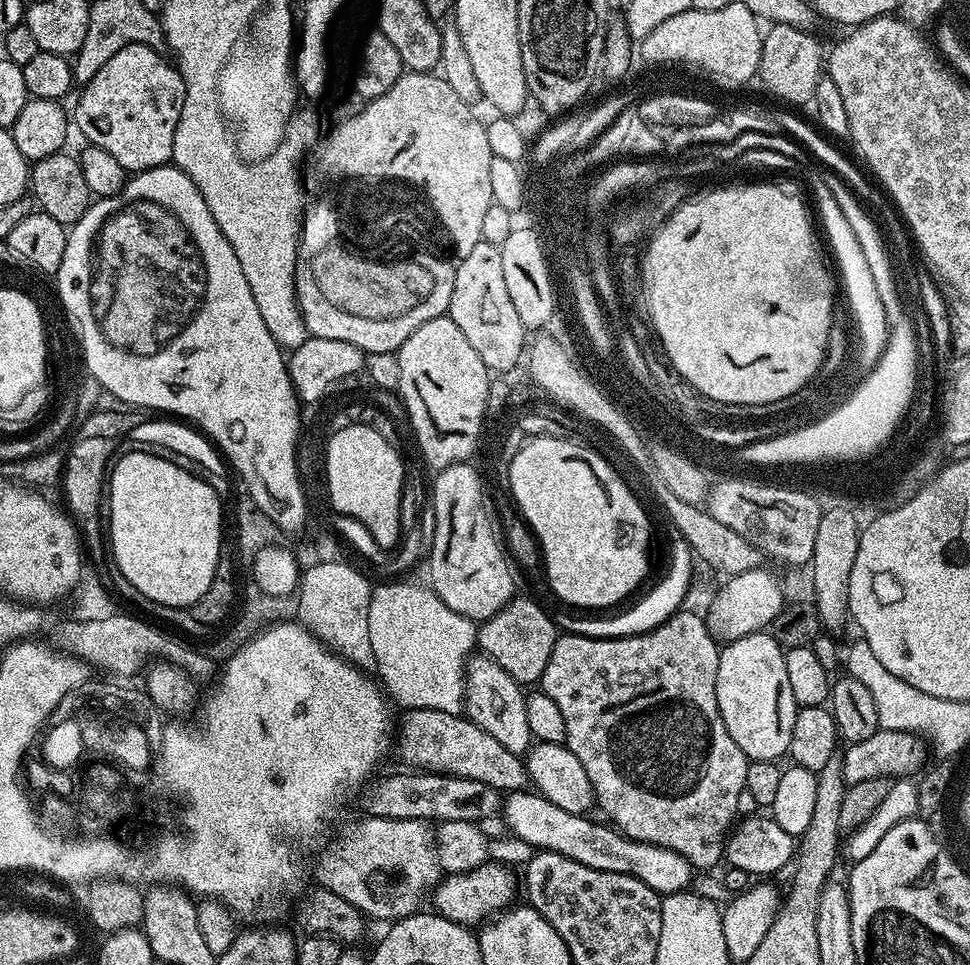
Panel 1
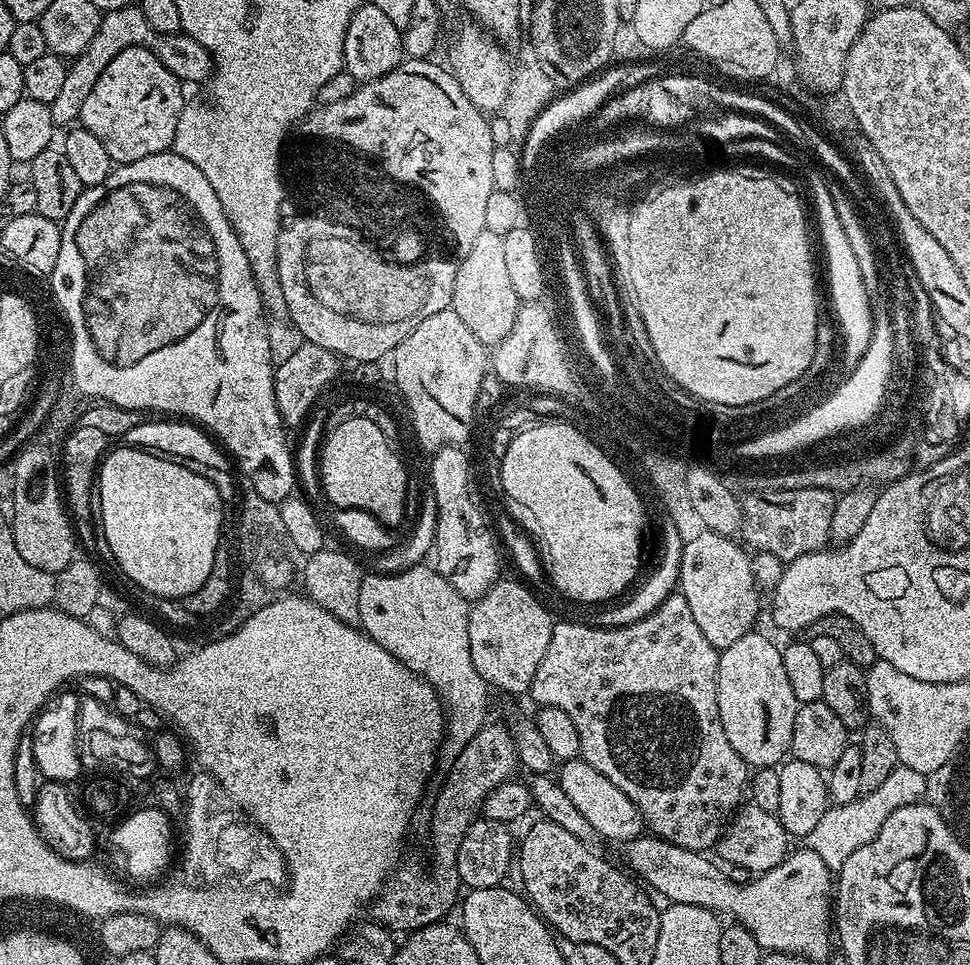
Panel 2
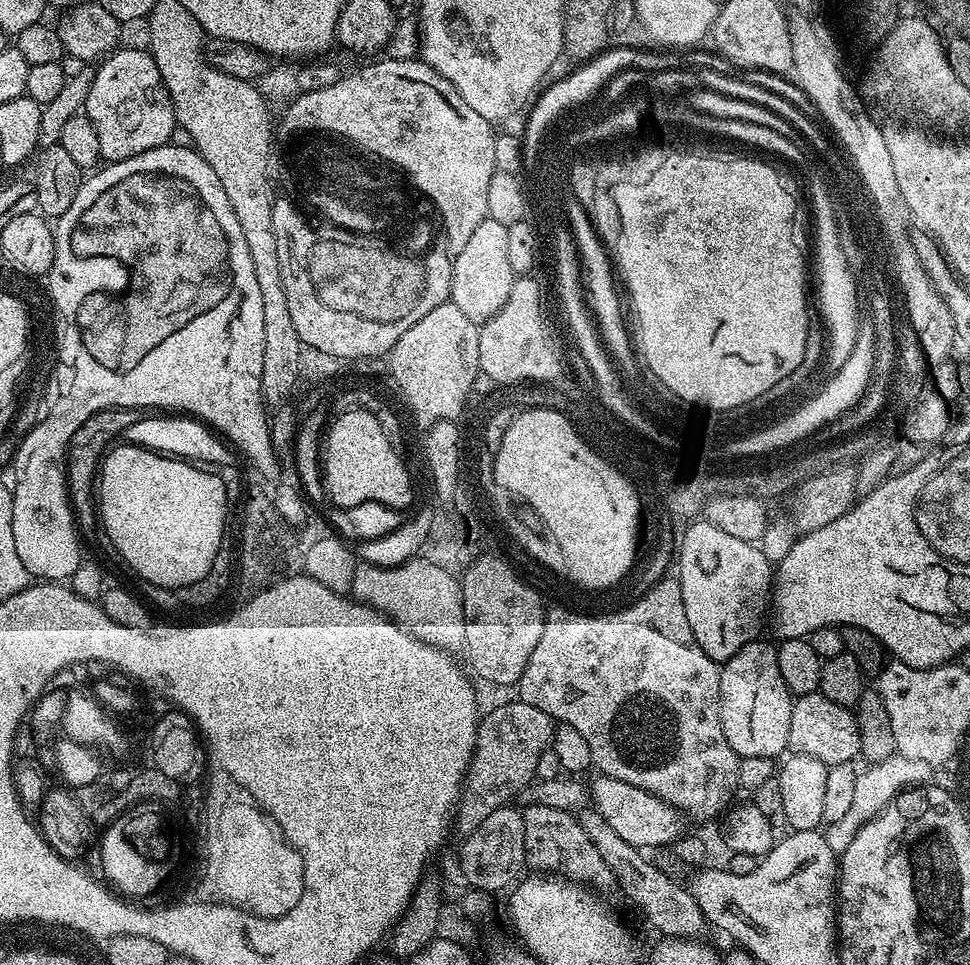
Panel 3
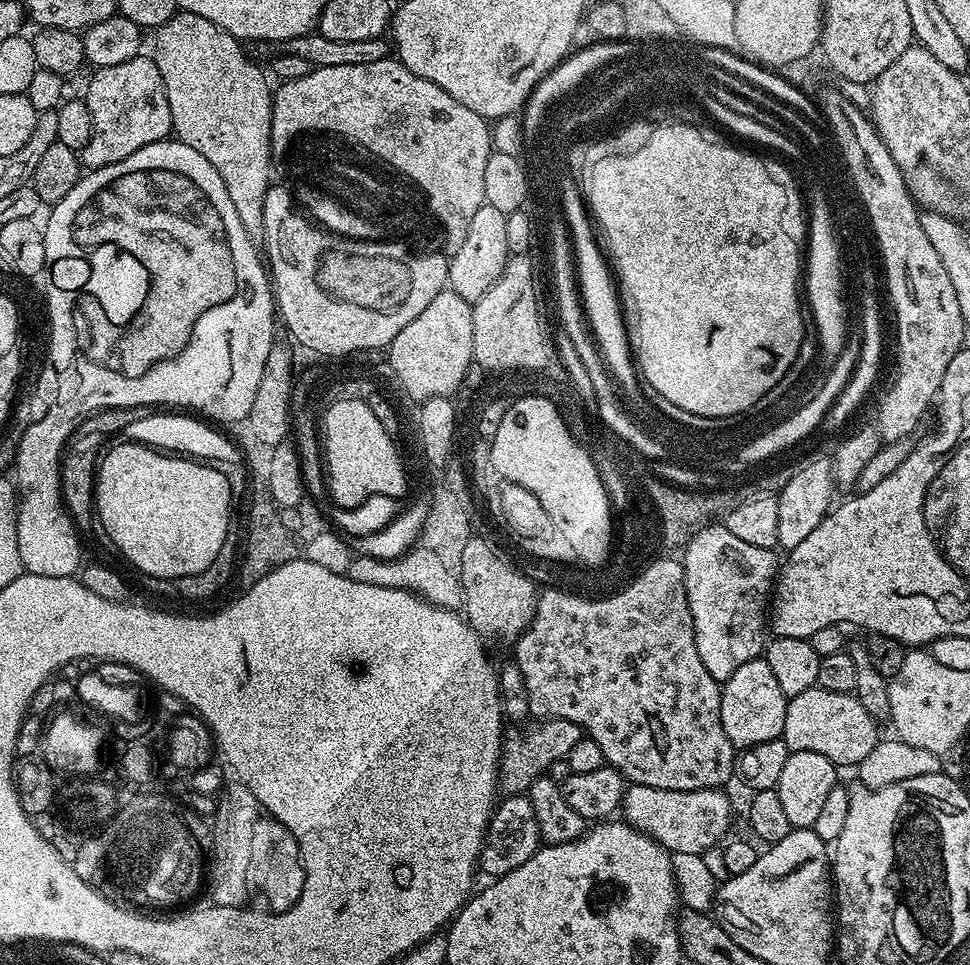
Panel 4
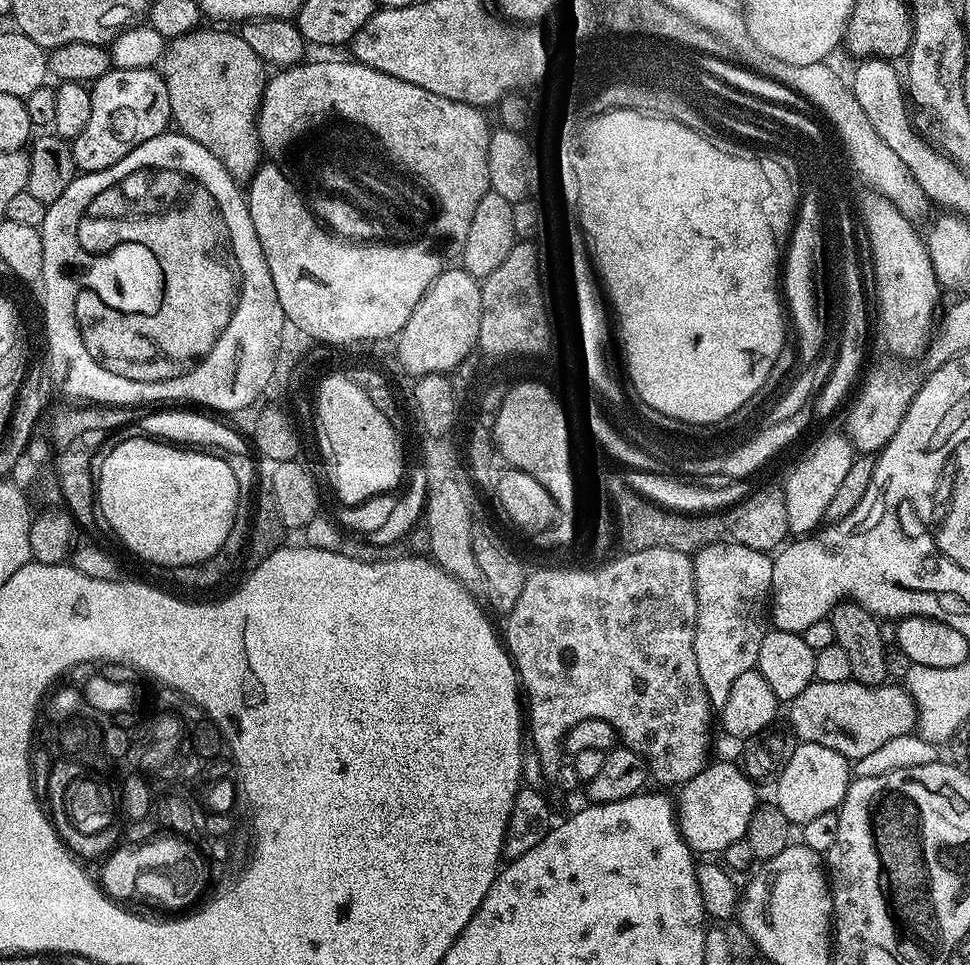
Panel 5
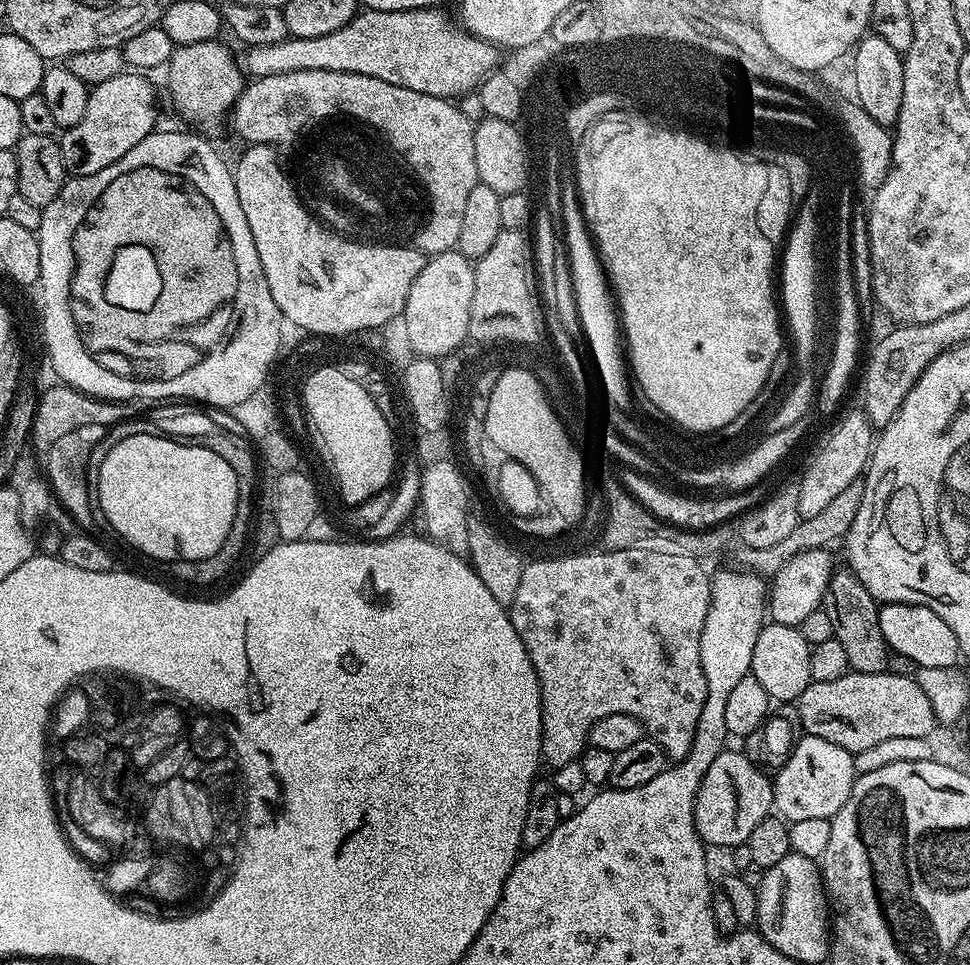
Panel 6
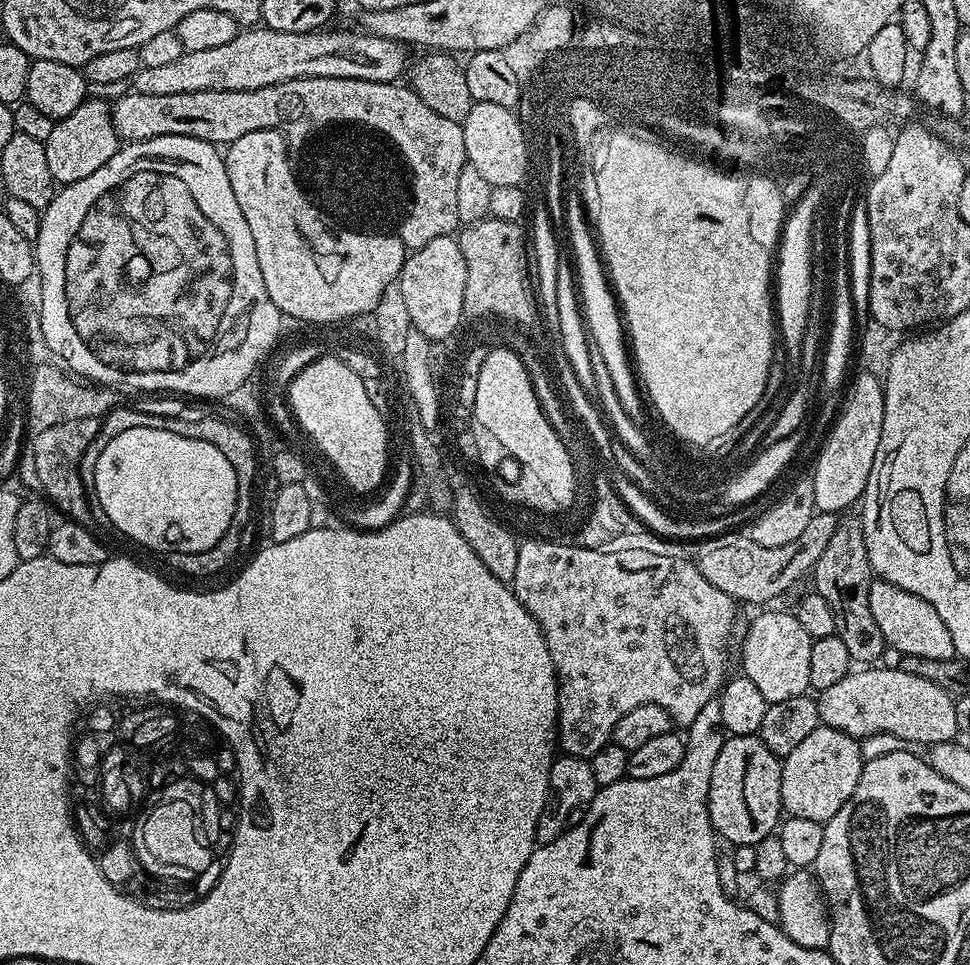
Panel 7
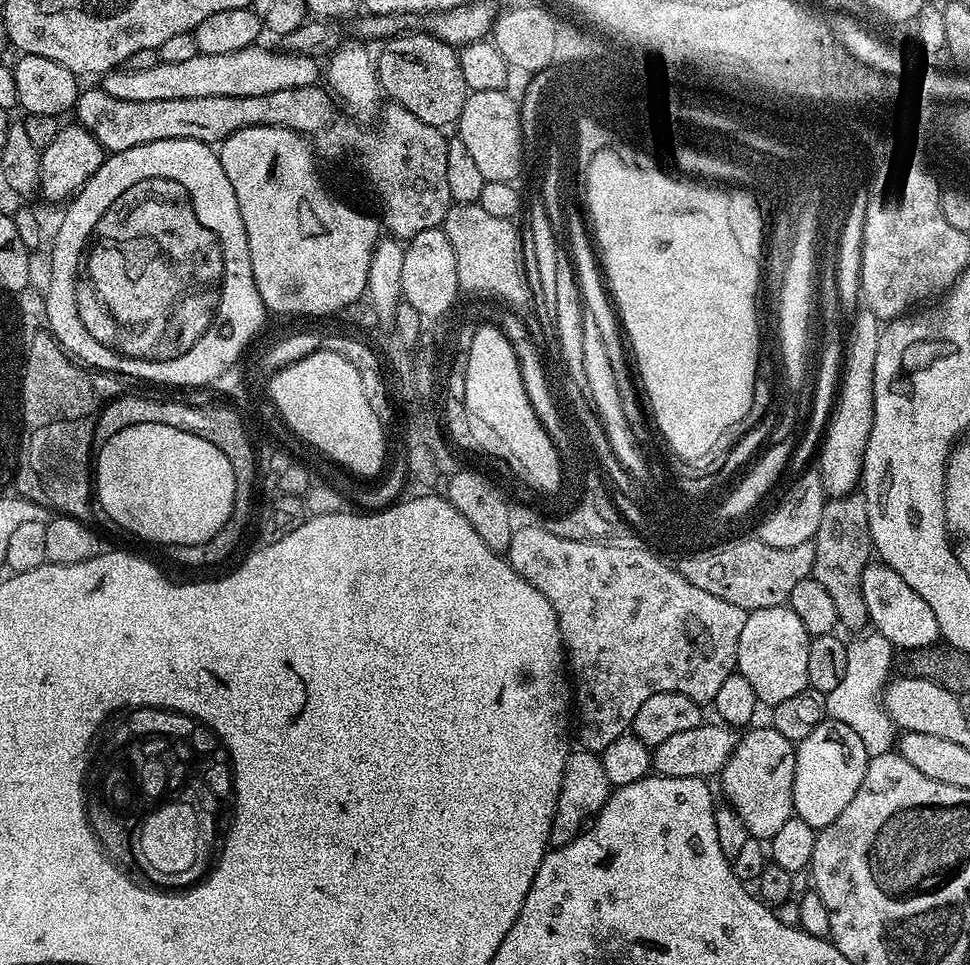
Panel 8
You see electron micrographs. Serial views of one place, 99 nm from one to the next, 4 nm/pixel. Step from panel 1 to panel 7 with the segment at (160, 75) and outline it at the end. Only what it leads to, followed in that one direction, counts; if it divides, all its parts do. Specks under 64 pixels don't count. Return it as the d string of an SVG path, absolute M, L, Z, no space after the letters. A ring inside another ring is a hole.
M84 99L74 114L55 121L50 130L50 138L44 140L46 162L57 185L73 184L82 178L90 178L98 166L106 166L106 162L110 162L110 158L114 158L114 154L122 147L120 135L112 125L109 101L92 99Z

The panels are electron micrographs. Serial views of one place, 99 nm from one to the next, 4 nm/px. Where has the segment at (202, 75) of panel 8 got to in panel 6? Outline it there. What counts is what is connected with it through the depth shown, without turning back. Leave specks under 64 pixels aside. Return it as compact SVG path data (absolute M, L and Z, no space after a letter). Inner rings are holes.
M439 7L411 8L405 12L361 11L342 30L334 34L322 34L322 38L289 38L270 46L251 45L242 56L242 68L249 77L259 78L270 74L286 74L294 70L338 70L350 74L366 74L370 78L382 78L394 86L406 86L422 94L461 98L475 93L488 76L497 71L501 53L495 44L488 44L465 32L455 19L440 12Z

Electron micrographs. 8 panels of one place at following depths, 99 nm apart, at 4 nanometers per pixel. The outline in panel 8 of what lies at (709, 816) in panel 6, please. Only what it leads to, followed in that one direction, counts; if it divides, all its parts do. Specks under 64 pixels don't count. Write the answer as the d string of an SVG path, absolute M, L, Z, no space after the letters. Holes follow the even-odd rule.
M749 727L739 737L734 754L726 762L724 771L719 773L718 781L724 787L724 796L728 799L725 801L736 811L738 818L742 818L749 837L768 842L794 816L792 791L796 744L782 738L776 728L756 727Z

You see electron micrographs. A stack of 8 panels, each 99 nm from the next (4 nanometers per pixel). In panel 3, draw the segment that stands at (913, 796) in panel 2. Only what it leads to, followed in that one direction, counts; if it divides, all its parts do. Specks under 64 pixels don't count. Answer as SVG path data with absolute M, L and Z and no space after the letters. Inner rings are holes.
M895 755L880 760L876 764L868 764L865 769L865 772L861 771L857 775L854 782L854 798L850 801L850 810L846 810L841 821L827 825L822 832L826 838L826 846L830 846L830 850L837 854L843 854L846 846L850 846L854 834L858 834L861 826L873 820L896 795L908 788L931 784L934 780L934 766L930 762L922 762L918 758Z

